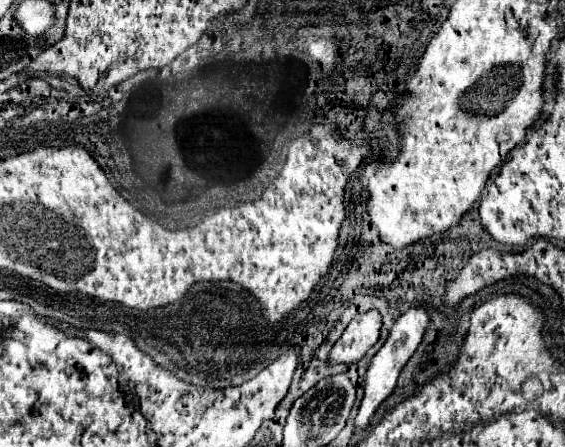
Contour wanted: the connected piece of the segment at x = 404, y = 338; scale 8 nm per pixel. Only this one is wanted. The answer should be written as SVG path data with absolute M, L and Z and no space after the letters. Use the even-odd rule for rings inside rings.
M417 302L415 306L411 306L403 316L399 316L391 328L391 334L387 338L387 342L381 346L381 350L371 358L371 364L367 368L365 374L365 396L363 402L359 406L359 414L355 418L355 430L365 430L369 426L369 420L375 412L375 408L393 392L395 384L397 384L397 376L401 372L401 368L407 364L407 360L413 356L413 352L417 350L417 346L421 344L421 338L425 334L425 328L429 326L429 312L427 306L423 302Z

